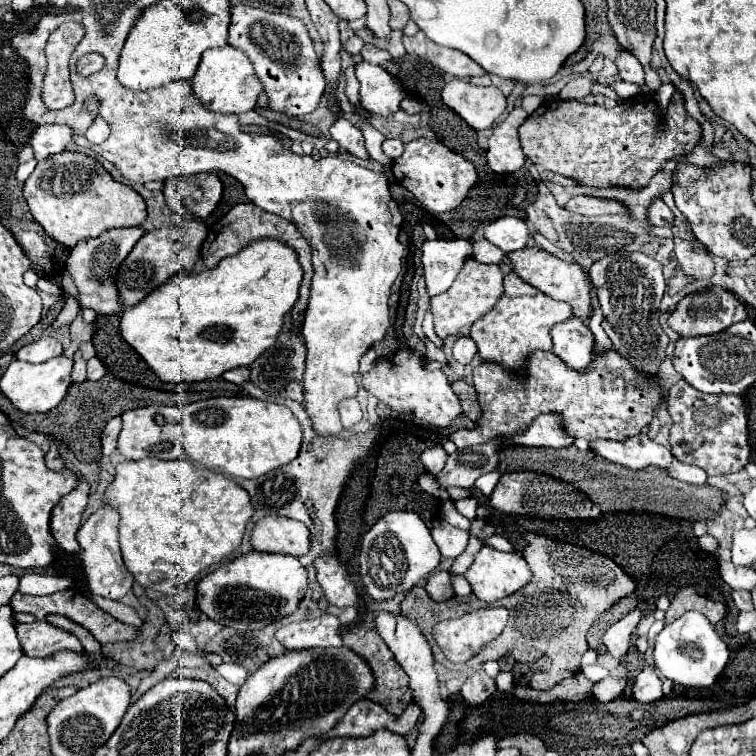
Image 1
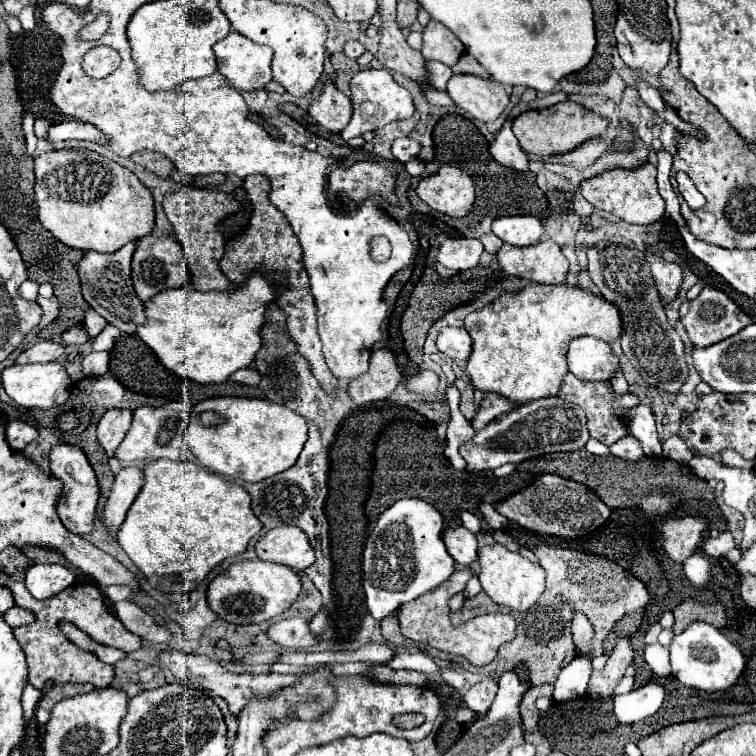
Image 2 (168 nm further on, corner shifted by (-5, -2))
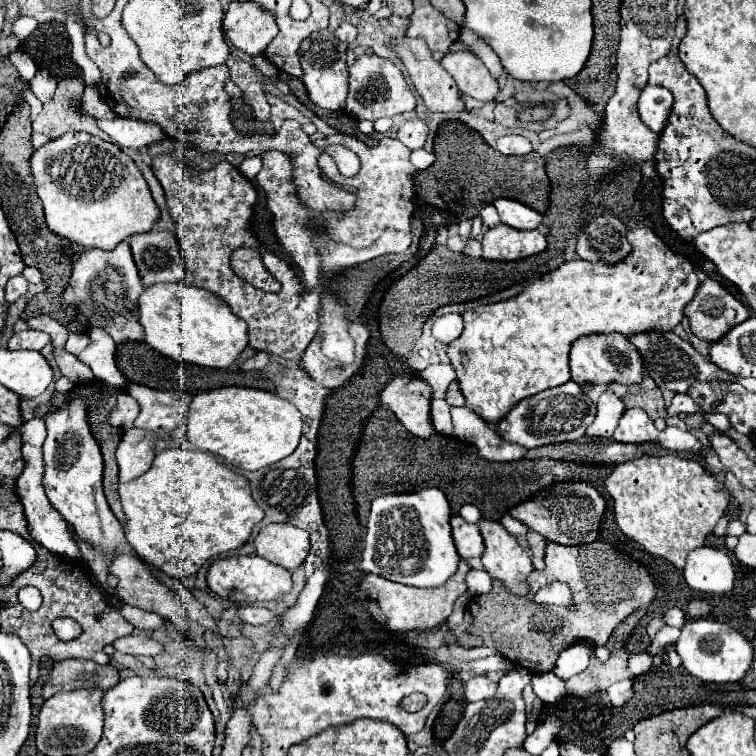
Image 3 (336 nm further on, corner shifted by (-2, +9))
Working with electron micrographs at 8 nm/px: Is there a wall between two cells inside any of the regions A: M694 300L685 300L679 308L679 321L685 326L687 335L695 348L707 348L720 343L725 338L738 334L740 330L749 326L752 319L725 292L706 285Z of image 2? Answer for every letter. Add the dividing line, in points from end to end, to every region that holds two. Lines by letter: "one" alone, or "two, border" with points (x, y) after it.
A: one

